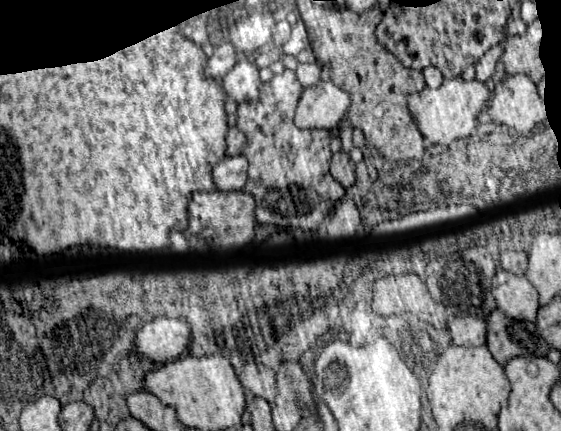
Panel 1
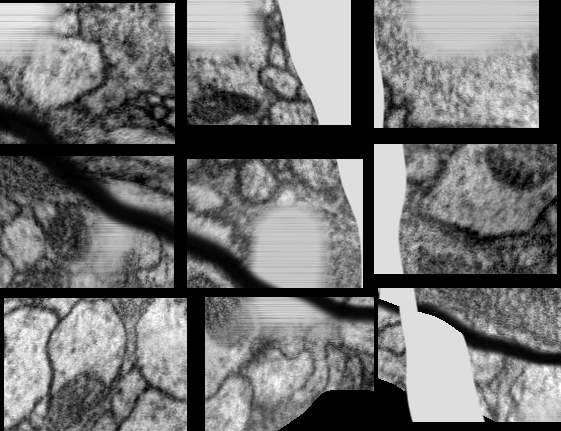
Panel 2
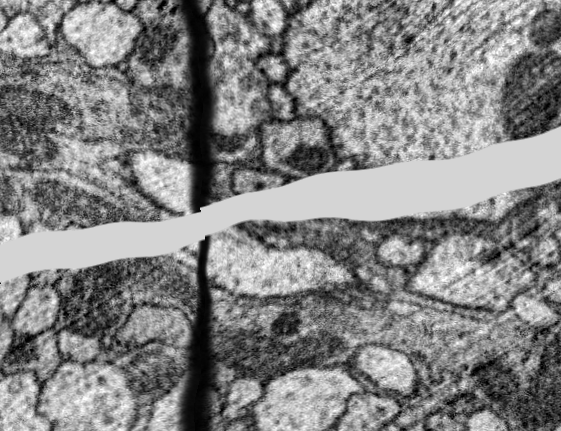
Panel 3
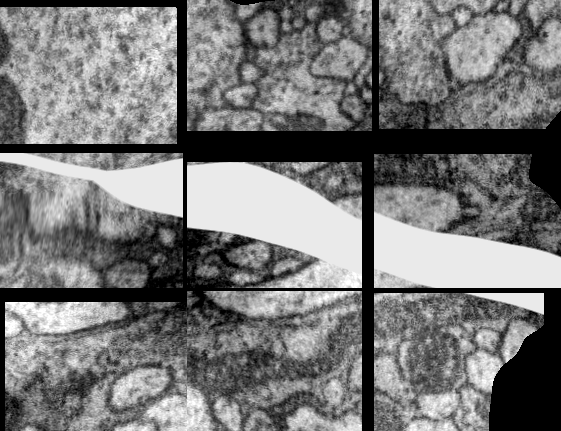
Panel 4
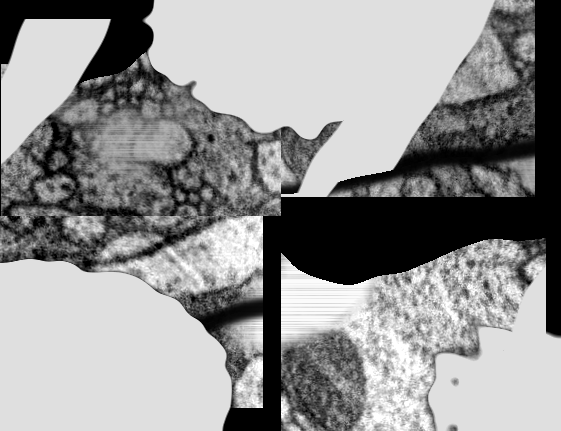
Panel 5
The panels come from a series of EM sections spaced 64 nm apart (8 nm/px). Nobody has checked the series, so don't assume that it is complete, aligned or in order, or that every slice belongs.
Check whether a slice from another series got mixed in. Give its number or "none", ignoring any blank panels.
none

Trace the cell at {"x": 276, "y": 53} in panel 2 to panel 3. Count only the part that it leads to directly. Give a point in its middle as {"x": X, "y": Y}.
{"x": 275, "y": 67}

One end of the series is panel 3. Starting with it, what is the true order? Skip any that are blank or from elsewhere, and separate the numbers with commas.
3, 4, 1, 5, 2

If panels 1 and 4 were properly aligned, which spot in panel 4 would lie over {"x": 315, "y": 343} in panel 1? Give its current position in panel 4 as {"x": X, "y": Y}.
{"x": 285, "y": 398}

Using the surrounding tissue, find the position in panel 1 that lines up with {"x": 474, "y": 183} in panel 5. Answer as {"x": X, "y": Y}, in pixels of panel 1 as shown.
{"x": 130, "y": 416}

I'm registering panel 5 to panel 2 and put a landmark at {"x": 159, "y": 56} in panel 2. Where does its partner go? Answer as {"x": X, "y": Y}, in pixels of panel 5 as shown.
{"x": 198, "y": 153}

